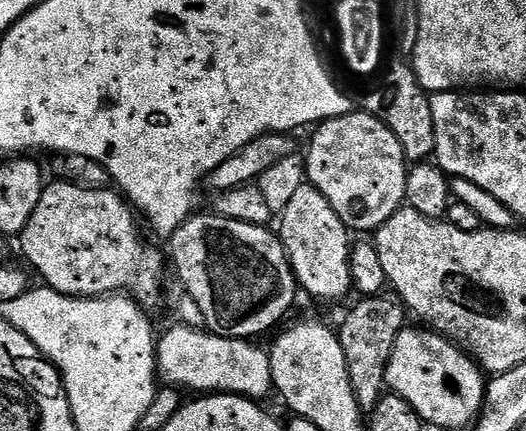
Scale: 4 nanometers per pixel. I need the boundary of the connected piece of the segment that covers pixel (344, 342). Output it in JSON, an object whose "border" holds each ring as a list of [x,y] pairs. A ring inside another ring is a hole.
{"border":[[[392,293],[369,295],[359,300],[360,304],[344,319],[344,324],[338,327],[342,353],[346,353],[346,365],[352,378],[354,397],[360,410],[370,413],[378,405],[386,384],[386,369],[390,357],[394,353],[394,345],[400,332],[405,330],[404,315],[406,308],[399,298]]]}

